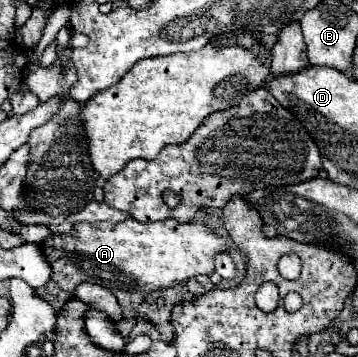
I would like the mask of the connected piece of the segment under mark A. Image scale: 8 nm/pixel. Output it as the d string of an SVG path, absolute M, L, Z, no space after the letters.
M136 219L122 223L74 223L70 233L52 233L38 247L52 265L52 281L58 283L60 289L76 289L80 281L90 281L116 295L124 313L124 317L116 321L116 329L124 339L128 339L136 323L138 307L150 291L172 287L200 273L210 275L214 271L214 255L226 251L226 243L206 225L178 223L176 219L154 223L140 223Z

